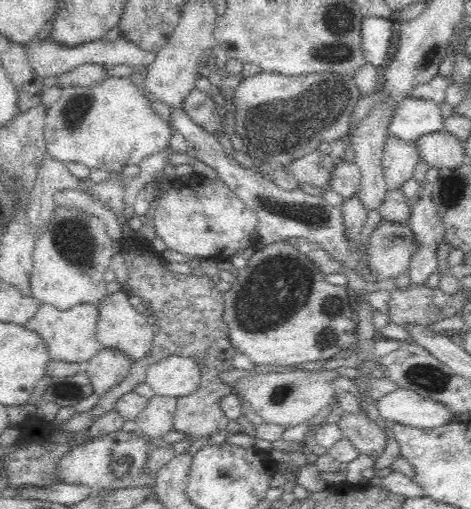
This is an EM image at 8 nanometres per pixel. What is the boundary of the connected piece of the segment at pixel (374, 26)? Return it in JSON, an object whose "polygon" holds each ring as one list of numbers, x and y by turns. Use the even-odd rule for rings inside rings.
{"polygon":[[367,17,362,20,361,38,365,62,380,69,388,62,389,42,393,36,393,26,397,23,390,18]]}

